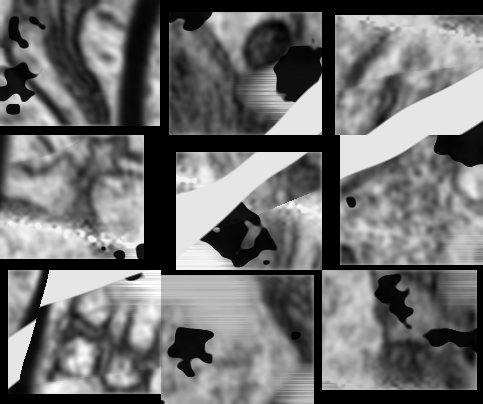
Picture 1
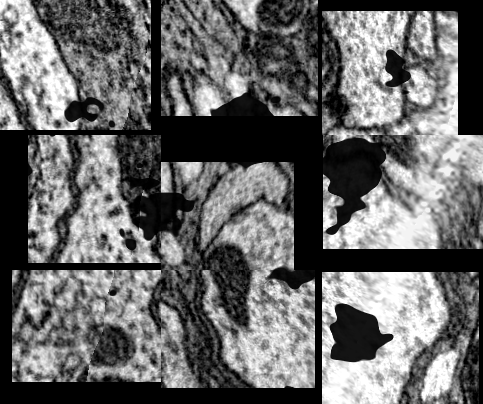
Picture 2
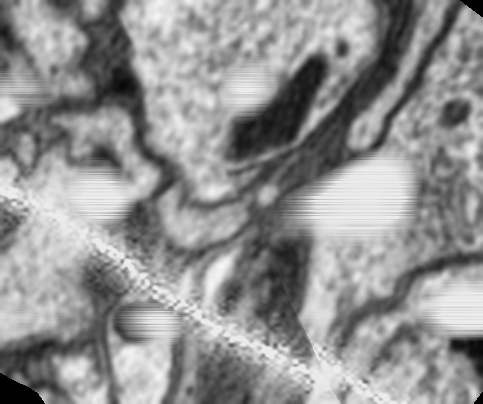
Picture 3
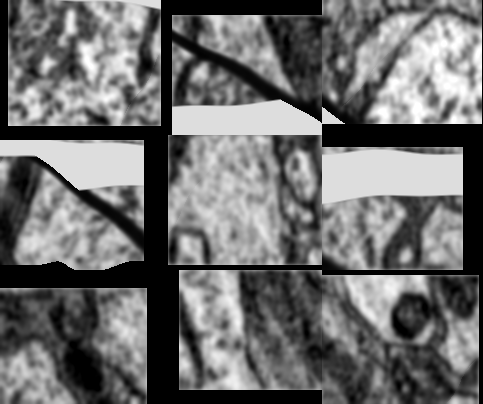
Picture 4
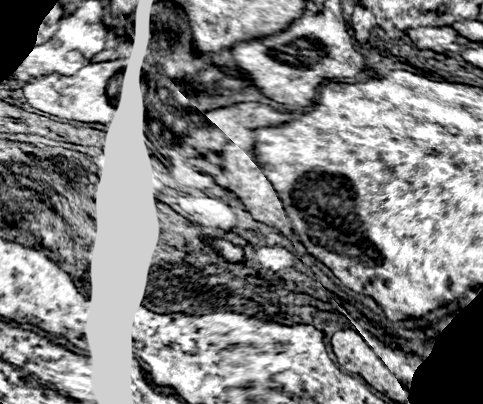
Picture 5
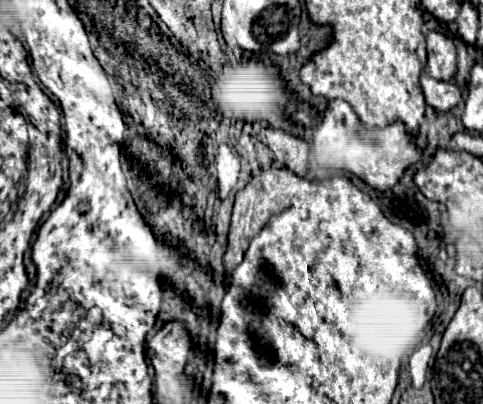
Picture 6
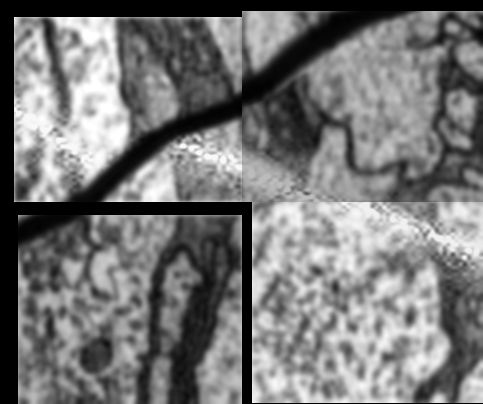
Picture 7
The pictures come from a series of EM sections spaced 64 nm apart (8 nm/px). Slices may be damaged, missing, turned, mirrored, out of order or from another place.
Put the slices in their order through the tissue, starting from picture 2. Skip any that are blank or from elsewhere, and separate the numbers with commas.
2, 5, 3, 6, 1, 7, 4

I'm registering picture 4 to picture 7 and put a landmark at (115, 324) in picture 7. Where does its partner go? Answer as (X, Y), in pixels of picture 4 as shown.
(108, 106)

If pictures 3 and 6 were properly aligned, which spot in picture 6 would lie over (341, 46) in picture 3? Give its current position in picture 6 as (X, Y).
(256, 397)

